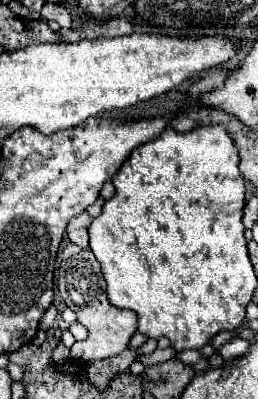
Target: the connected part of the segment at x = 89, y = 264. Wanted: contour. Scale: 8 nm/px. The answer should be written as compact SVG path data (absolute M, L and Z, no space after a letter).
M67 244L63 248L57 288L59 288L59 296L63 298L63 302L77 314L77 322L81 322L89 330L87 340L75 342L71 346L73 358L81 362L95 362L95 360L103 360L109 356L117 356L127 348L131 334L137 330L137 314L109 304L101 266L89 248L79 250L79 246L75 244Z

